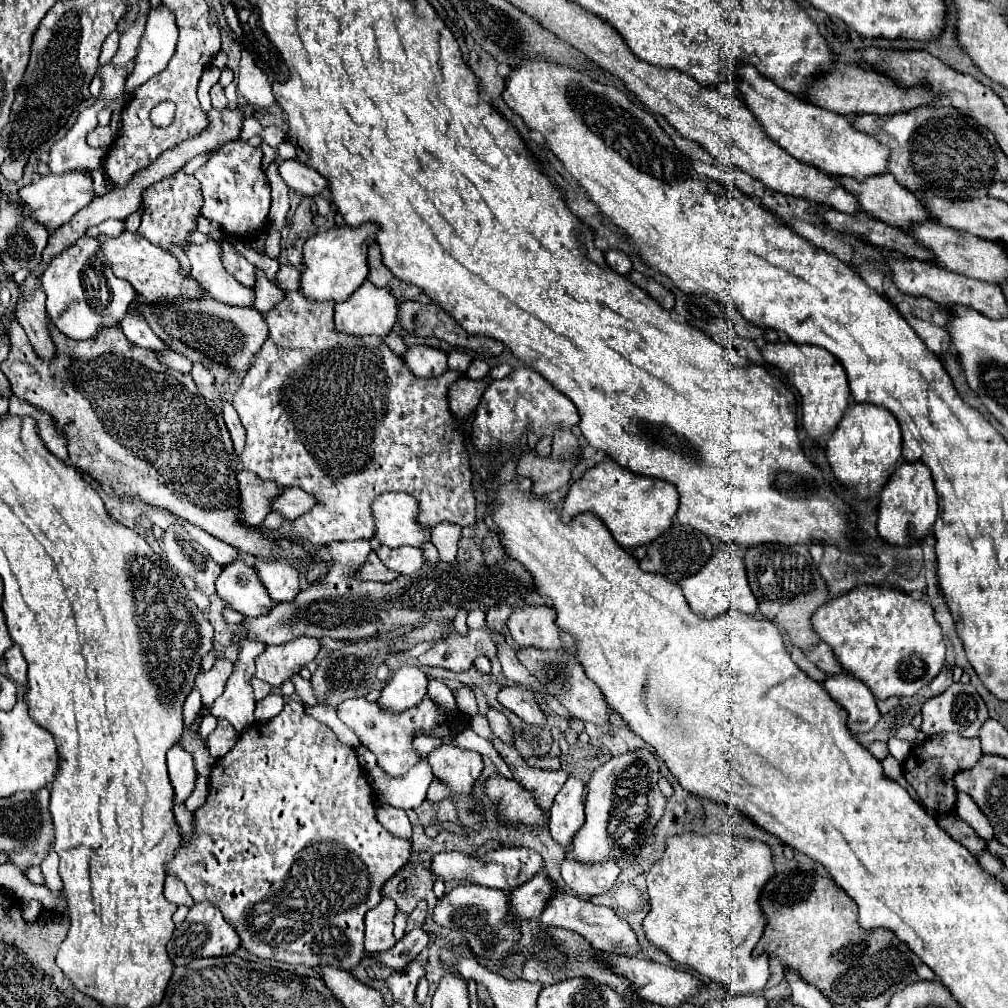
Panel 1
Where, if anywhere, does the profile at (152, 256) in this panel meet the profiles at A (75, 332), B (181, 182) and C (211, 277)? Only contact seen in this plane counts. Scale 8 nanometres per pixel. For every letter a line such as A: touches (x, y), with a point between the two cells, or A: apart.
A: touches (112, 269)
B: touches (152, 243)
C: touches (197, 283)

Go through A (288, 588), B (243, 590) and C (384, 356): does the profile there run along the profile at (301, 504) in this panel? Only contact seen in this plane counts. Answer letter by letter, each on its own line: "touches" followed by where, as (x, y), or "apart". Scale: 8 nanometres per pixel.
A: apart
B: apart
C: touches (306, 494)

